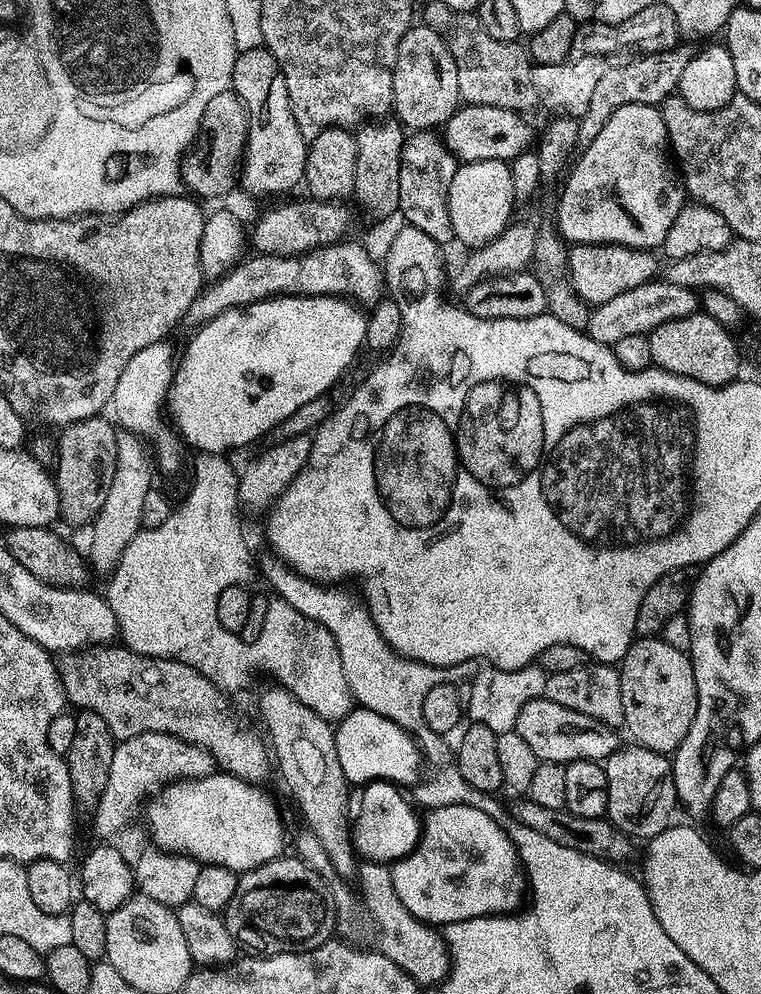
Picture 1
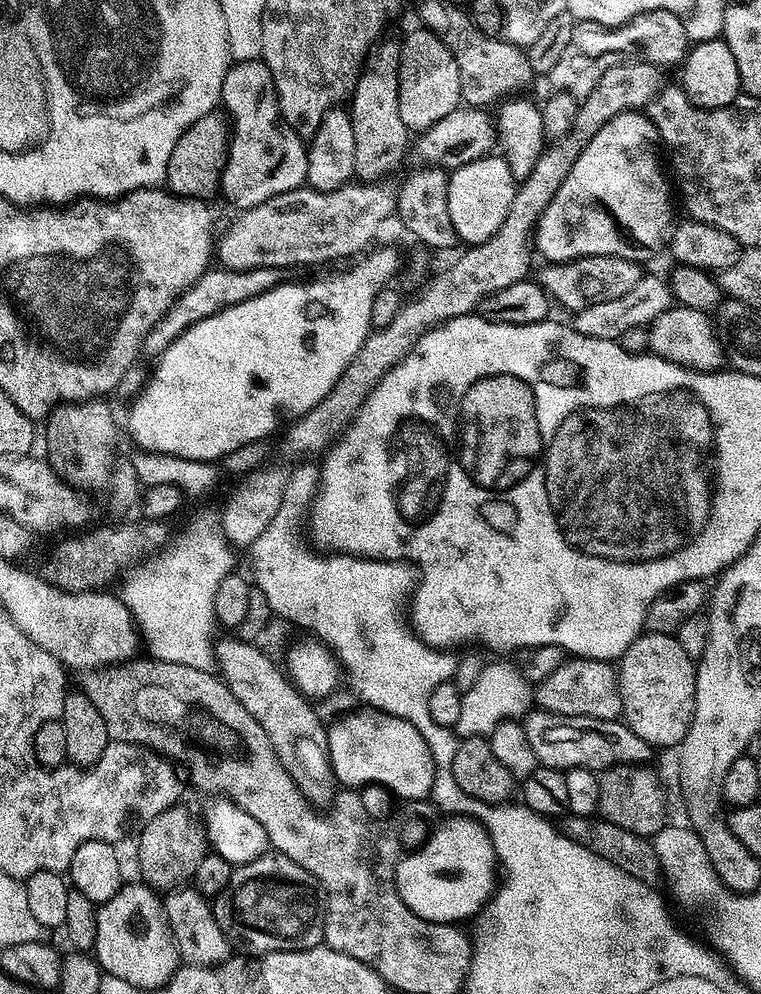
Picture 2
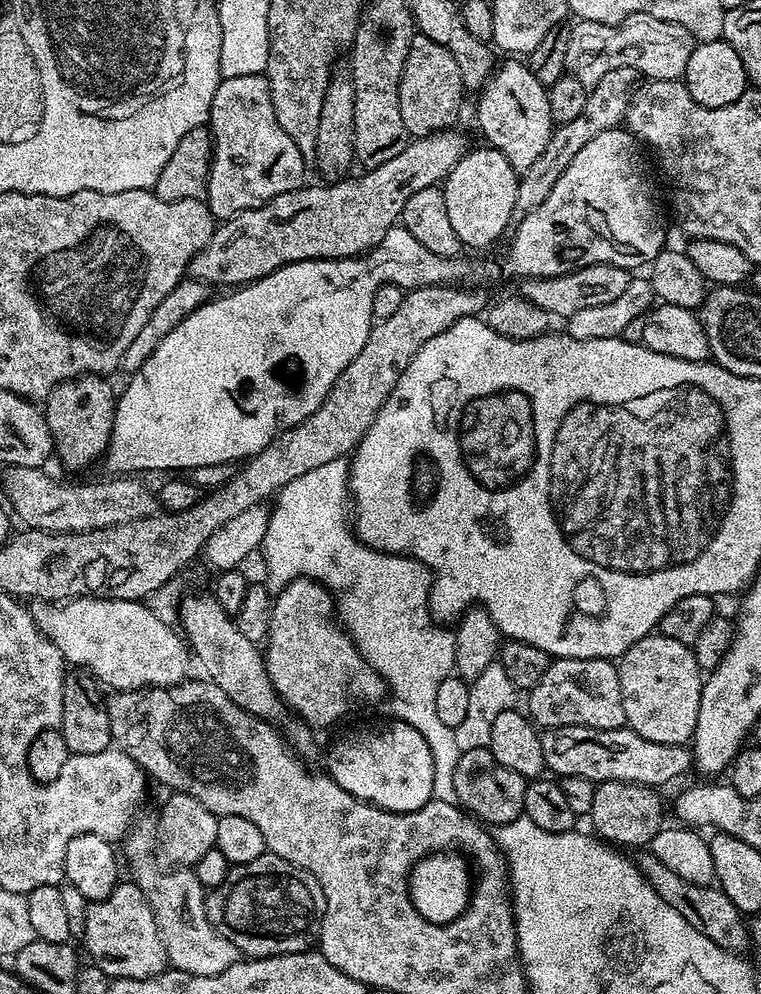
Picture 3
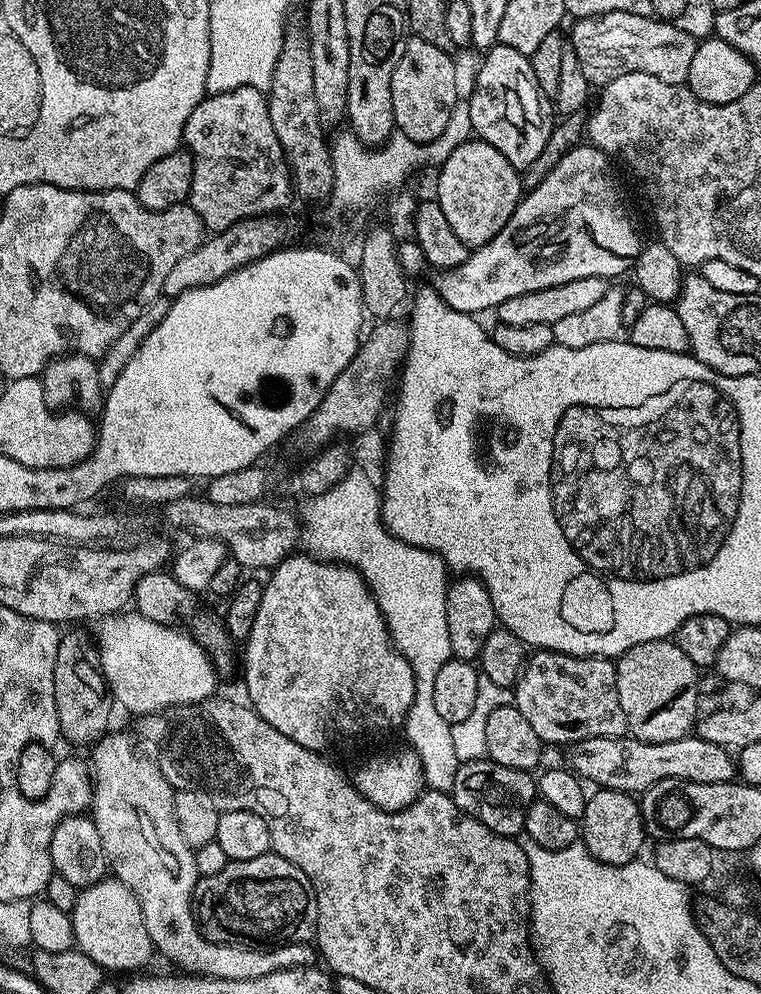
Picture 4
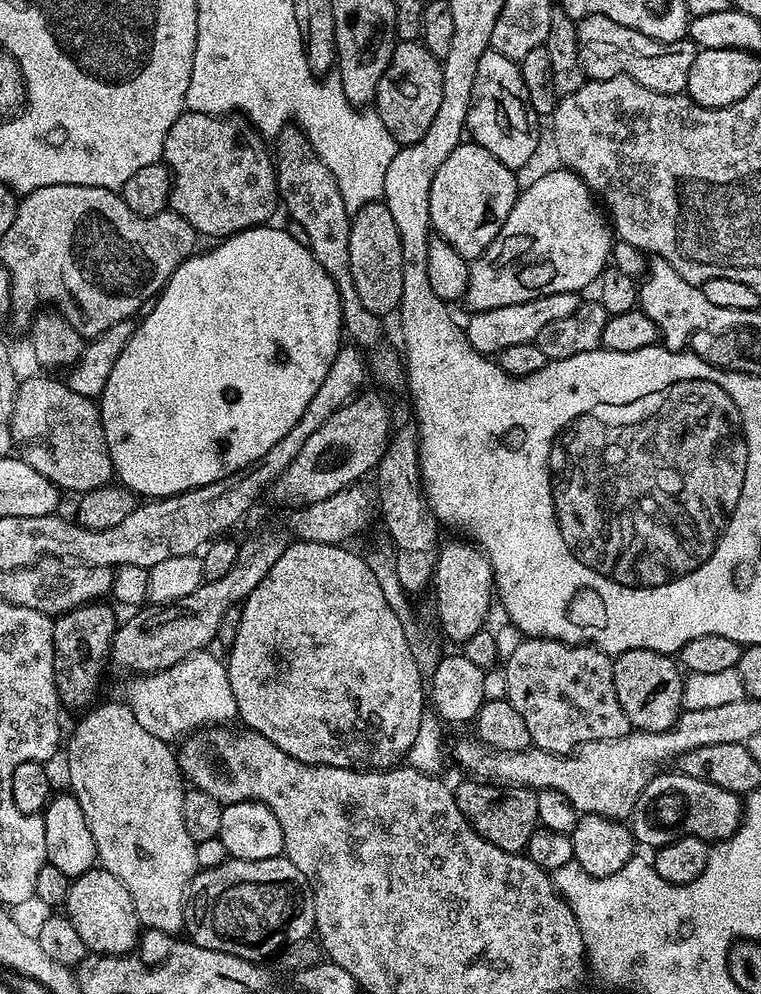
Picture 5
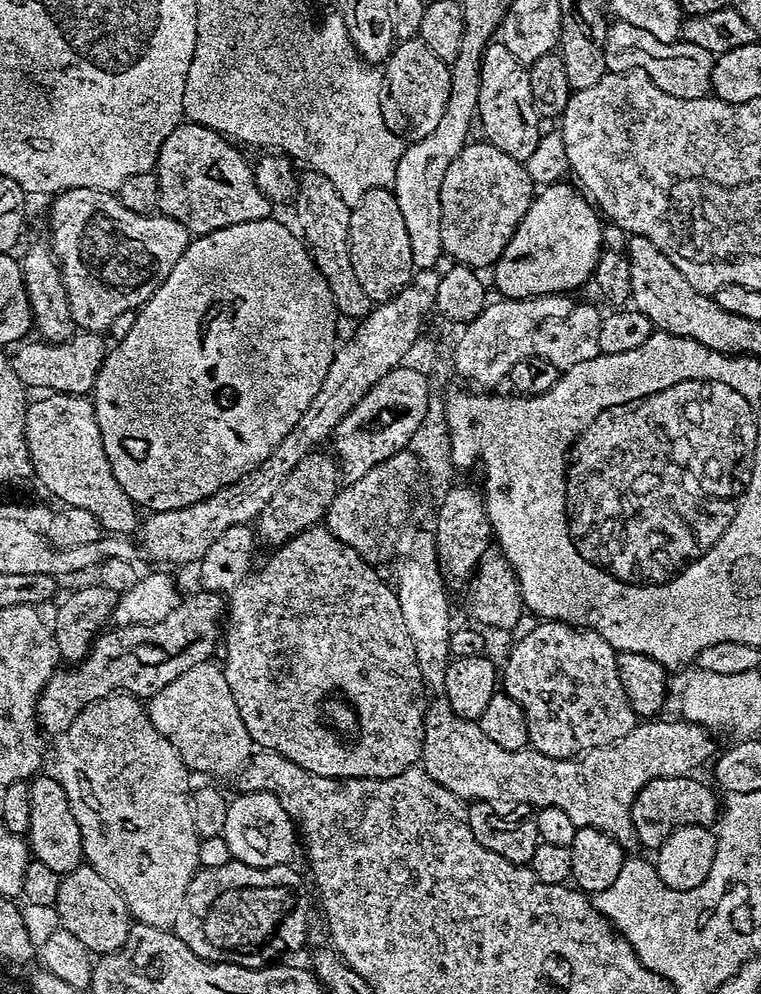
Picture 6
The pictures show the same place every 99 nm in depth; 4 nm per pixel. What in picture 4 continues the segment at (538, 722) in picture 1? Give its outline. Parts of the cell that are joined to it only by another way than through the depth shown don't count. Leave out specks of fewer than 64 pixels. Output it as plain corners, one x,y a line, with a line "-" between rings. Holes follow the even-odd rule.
689,734
678,738
674,742
642,742
628,736
615,736
614,738
590,738
580,740
571,745
567,763
571,771
580,777
581,781
593,780
600,788
613,788
619,792
629,794
643,794
650,786
663,780
693,780
707,784
726,784
737,775
738,767
733,753
729,749
718,746
714,742
706,742
699,734

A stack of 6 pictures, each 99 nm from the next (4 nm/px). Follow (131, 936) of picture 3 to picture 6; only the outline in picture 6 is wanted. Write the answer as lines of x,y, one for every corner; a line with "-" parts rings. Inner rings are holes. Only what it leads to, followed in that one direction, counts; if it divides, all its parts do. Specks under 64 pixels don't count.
87,866
73,868
63,880
56,891
54,905
61,925
75,933
93,954
121,951
129,943
128,935
132,932
134,917
119,887
109,877
108,881
102,873

